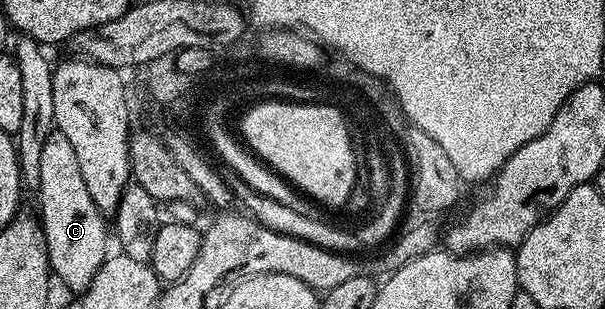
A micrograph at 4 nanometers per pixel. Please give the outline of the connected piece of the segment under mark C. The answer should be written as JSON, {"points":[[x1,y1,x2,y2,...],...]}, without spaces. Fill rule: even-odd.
{"points":[[60,132,47,136,47,144,43,144,43,157,39,160,39,184,35,194,41,205,39,221,41,230,45,233,52,273,61,277,63,285,77,290,73,292,84,292,107,257,107,218,99,208,95,208,95,200,91,200,91,192,87,192,87,184,83,184,79,160,75,157,67,136]]}

